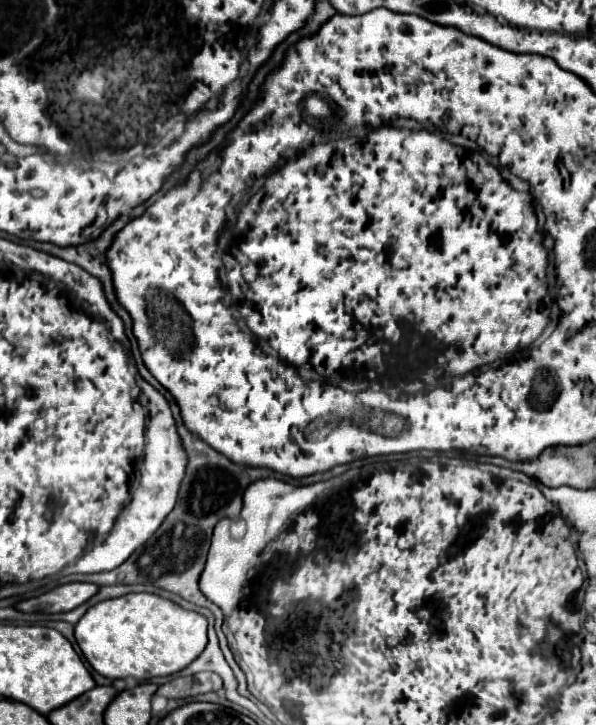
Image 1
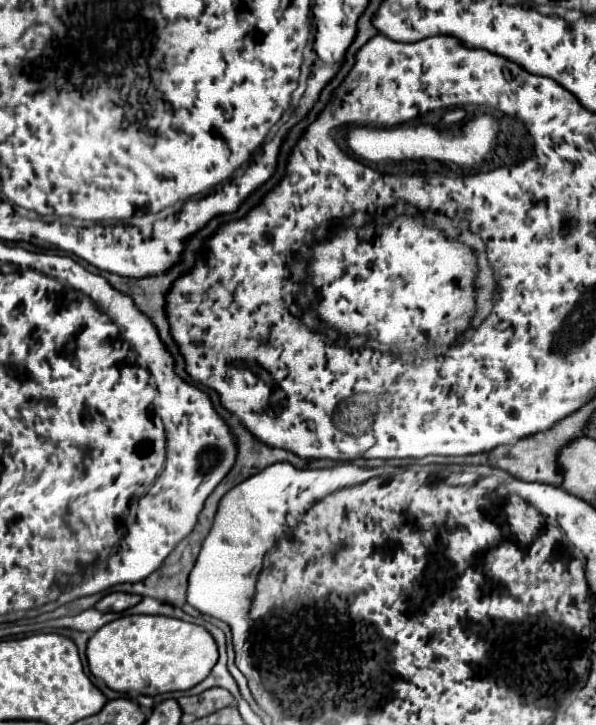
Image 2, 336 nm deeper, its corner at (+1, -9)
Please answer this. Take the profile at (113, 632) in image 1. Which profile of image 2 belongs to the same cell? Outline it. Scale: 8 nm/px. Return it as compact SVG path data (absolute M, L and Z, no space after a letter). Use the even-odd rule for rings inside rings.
M147 614L121 616L101 626L99 632L95 632L87 642L87 662L95 678L103 680L111 690L145 694L145 696L157 696L165 692L193 688L203 678L207 678L217 658L219 656L217 656L215 640L203 626L189 624L177 618L169 618L169 616L147 616Z

